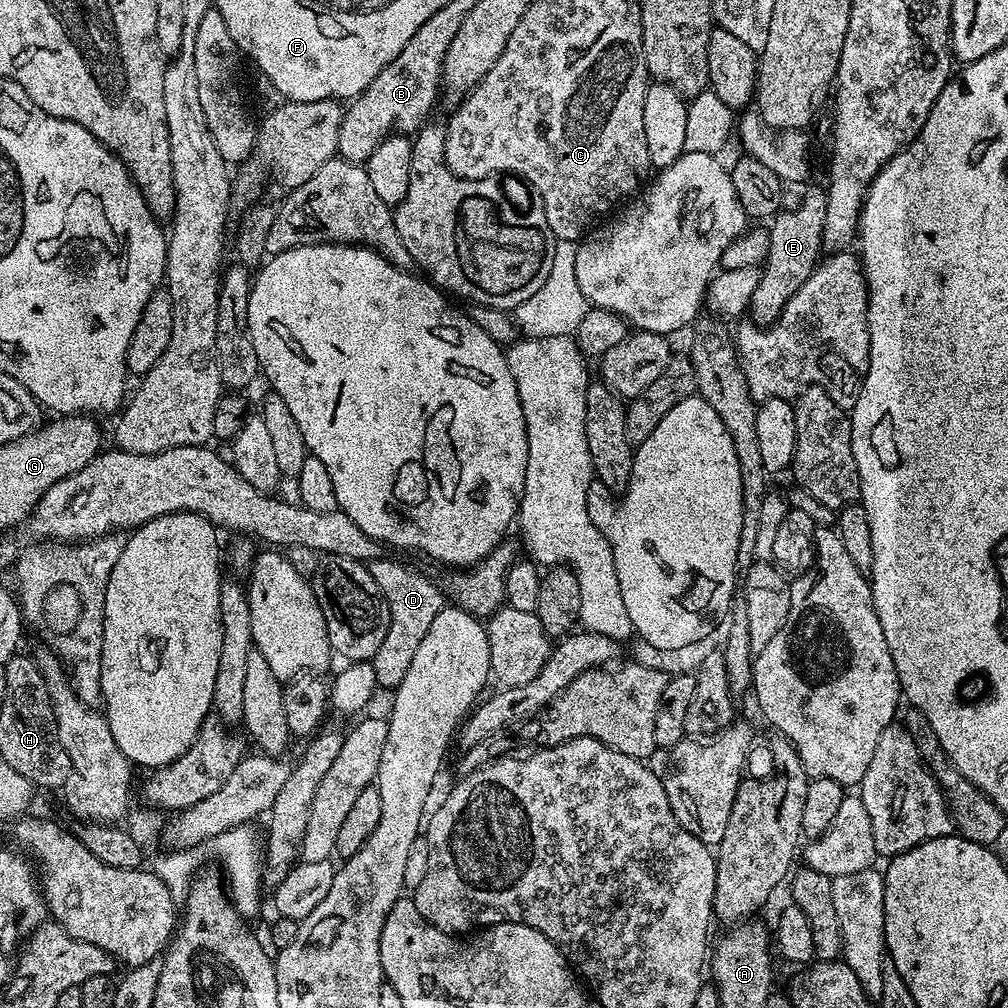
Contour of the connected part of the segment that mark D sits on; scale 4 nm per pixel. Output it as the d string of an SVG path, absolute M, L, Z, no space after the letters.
M381 558L371 561L368 569L374 582L378 582L384 591L384 597L390 606L390 630L386 630L386 638L382 641L382 646L378 646L378 654L372 657L370 663L376 674L377 685L381 689L394 690L406 678L406 670L410 670L410 662L414 662L418 646L424 644L434 618L445 611L446 596L441 585L439 588L430 577L423 576L418 569L411 568L400 560Z

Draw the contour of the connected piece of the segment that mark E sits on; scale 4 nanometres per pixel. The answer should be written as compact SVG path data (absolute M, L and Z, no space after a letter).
M823 187L803 189L804 197L797 208L781 210L771 217L768 237L770 250L762 265L760 281L748 303L748 312L753 324L767 326L782 314L786 302L794 298L794 290L802 287L802 282L810 278L822 259L824 248L824 227L826 226L826 202L828 193Z

